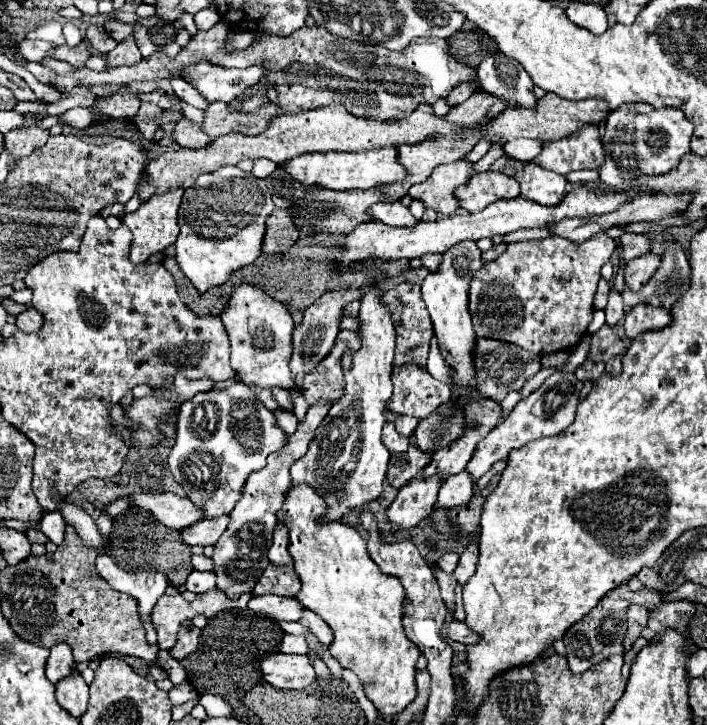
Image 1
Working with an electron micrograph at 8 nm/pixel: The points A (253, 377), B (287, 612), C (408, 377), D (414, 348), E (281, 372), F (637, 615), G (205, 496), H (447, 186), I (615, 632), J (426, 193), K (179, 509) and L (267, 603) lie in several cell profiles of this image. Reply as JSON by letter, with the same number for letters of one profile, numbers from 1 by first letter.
{"A":1,"B":2,"C":3,"D":4,"E":1,"F":5,"G":6,"H":7,"I":8,"J":7,"K":9,"L":2}

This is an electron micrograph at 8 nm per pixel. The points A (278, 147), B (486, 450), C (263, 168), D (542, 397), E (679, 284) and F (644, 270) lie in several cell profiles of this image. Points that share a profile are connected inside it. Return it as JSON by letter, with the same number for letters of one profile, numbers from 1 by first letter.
{"A":1,"B":2,"C":3,"D":2,"E":4,"F":5}

